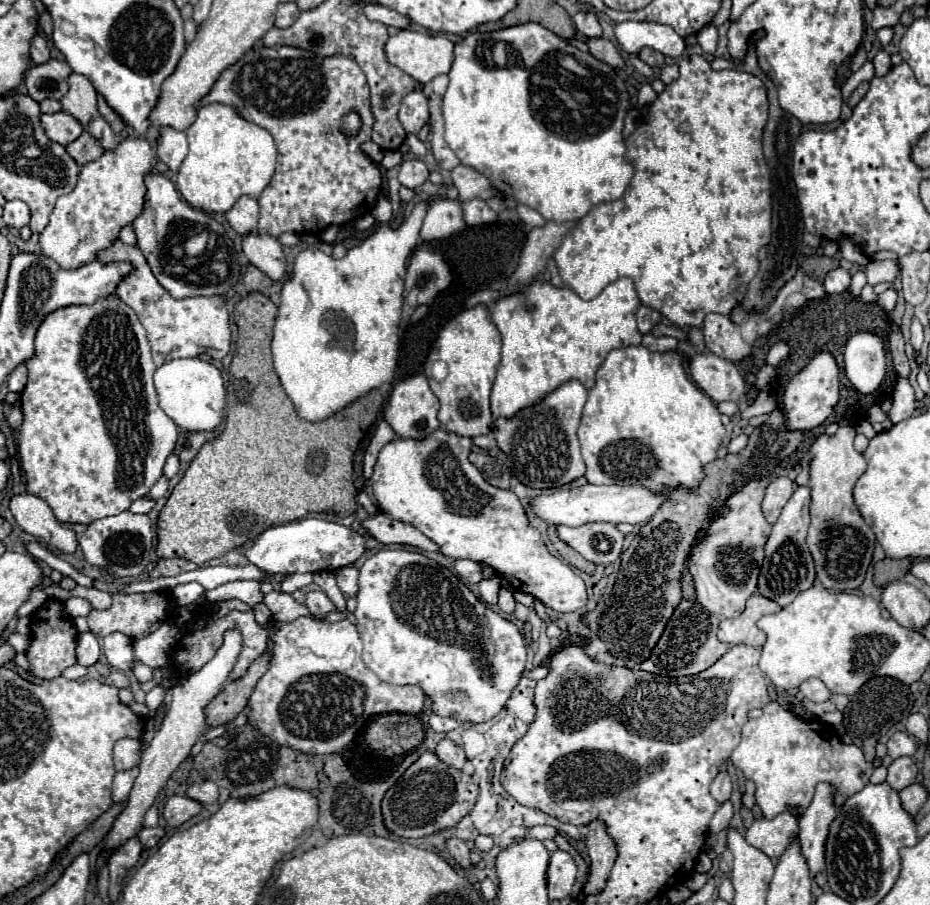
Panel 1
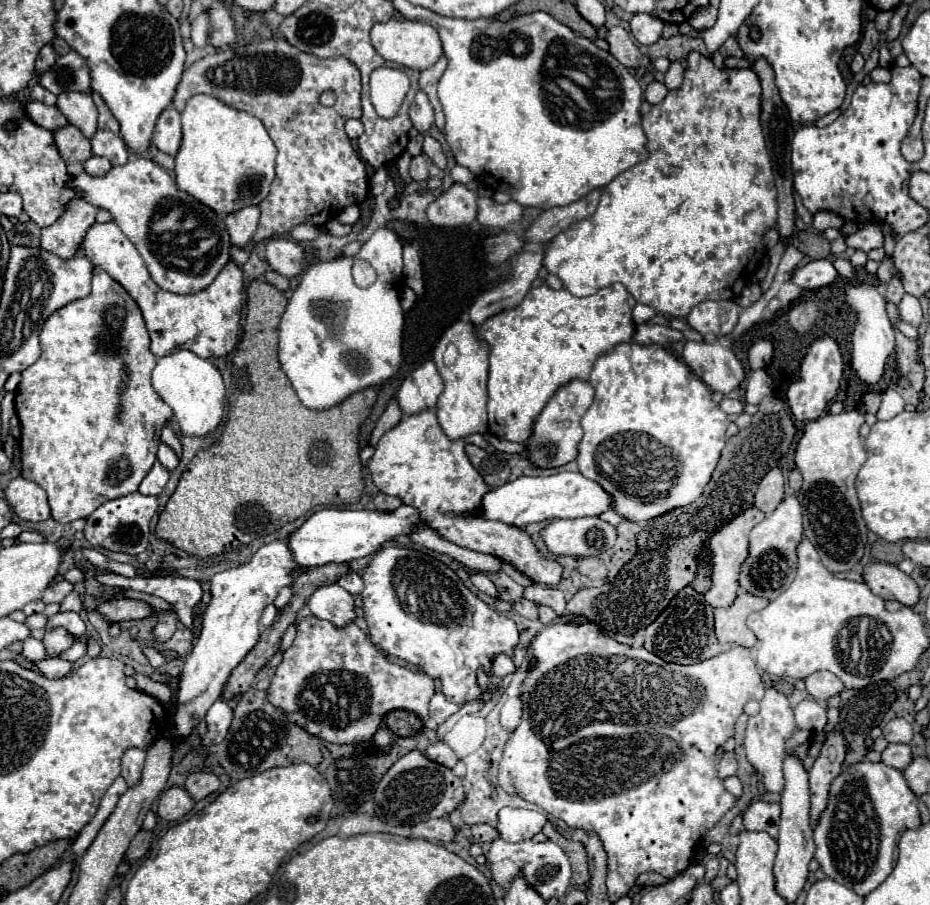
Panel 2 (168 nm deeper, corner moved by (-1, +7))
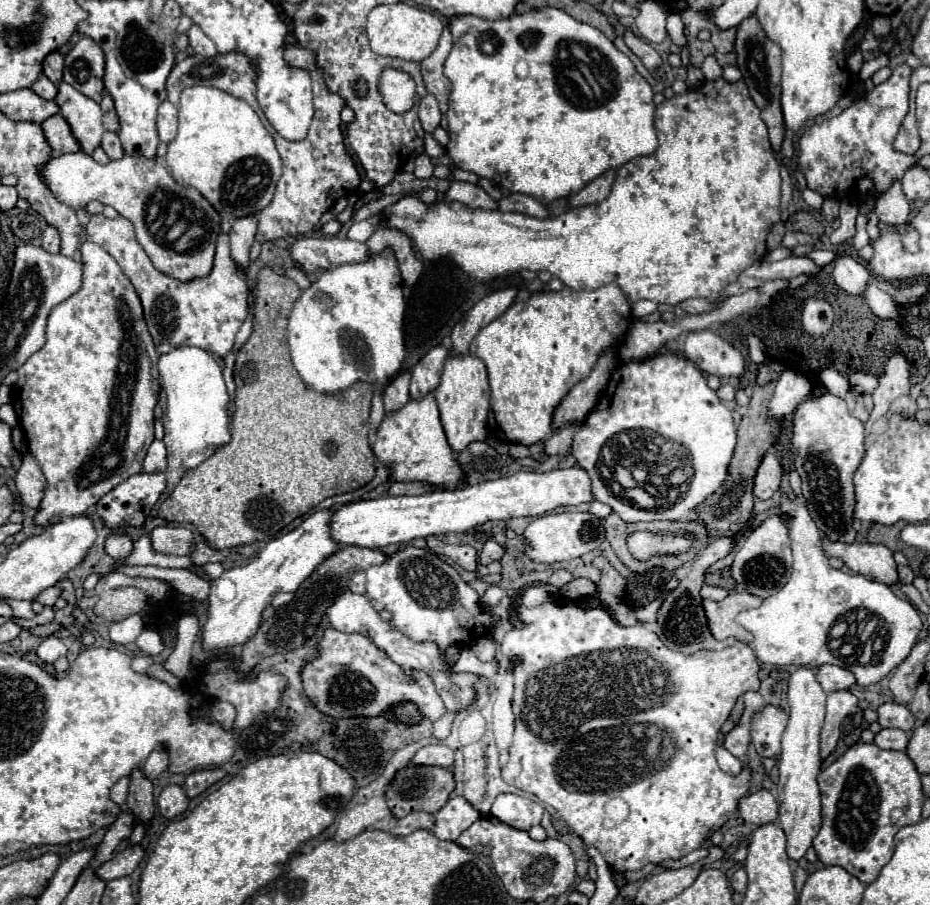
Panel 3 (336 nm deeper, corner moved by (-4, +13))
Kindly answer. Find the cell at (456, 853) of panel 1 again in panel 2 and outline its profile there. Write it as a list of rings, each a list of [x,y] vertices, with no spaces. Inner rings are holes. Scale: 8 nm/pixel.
[[[429,819],[423,823],[417,823],[411,831],[411,837],[421,837],[427,841],[441,841],[441,843],[451,843],[455,841],[457,833],[453,825],[447,819]]]

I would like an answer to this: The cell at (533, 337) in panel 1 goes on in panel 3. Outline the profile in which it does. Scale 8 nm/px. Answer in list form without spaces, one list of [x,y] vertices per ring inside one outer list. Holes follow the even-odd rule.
[[[610,283],[610,285],[604,285],[604,287],[598,287],[598,289],[590,289],[590,291],[574,291],[574,289],[568,289],[568,287],[564,287],[562,291],[548,291],[548,293],[534,293],[530,299],[526,299],[526,301],[516,301],[516,303],[512,303],[500,317],[496,317],[488,327],[484,327],[476,337],[474,337],[474,341],[472,341],[472,345],[470,345],[470,353],[474,355],[474,357],[480,357],[482,361],[484,361],[484,365],[486,365],[486,369],[488,369],[488,379],[490,379],[490,409],[488,413],[488,424],[492,431],[500,431],[500,437],[502,439],[506,439],[506,441],[510,441],[510,443],[522,443],[522,445],[526,445],[526,447],[530,447],[530,445],[534,445],[534,443],[538,443],[538,441],[542,441],[542,439],[548,439],[550,435],[552,435],[552,415],[554,415],[554,411],[556,411],[556,407],[560,405],[560,401],[568,395],[568,391],[576,385],[576,383],[580,383],[582,379],[586,379],[588,375],[590,375],[590,371],[592,371],[592,367],[596,365],[596,359],[598,359],[598,355],[604,351],[604,349],[608,349],[608,347],[612,347],[624,337],[626,332],[629,329],[629,325],[631,325],[631,305],[628,303],[628,299],[626,299],[626,295],[620,291],[620,287],[616,285],[616,283]]]

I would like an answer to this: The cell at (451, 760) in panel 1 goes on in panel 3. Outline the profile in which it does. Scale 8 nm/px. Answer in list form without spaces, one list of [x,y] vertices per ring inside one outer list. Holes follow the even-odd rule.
[[[442,743],[426,745],[420,751],[416,751],[416,755],[412,757],[410,763],[412,765],[432,765],[432,767],[450,769],[454,763],[454,751]]]

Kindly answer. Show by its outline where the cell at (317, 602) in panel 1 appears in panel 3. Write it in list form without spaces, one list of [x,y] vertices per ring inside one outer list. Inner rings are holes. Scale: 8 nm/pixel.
[[[346,591],[346,593],[342,593],[330,605],[330,609],[326,611],[326,617],[332,623],[332,627],[342,631],[342,633],[362,633],[362,635],[366,635],[380,651],[386,653],[388,659],[398,663],[406,671],[406,675],[412,675],[412,671],[424,671],[426,675],[430,675],[430,679],[434,681],[436,691],[444,699],[448,711],[454,711],[454,713],[462,711],[462,709],[470,707],[472,701],[476,699],[474,685],[480,679],[480,675],[474,675],[474,673],[454,673],[452,665],[444,657],[444,651],[440,651],[440,647],[436,643],[432,643],[432,641],[424,641],[424,643],[412,641],[408,635],[398,631],[390,621],[384,621],[378,615],[378,611],[372,607],[368,597]]]

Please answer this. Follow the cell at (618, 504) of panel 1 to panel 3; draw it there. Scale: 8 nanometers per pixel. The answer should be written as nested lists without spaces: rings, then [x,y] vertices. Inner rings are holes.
[[[552,469],[546,473],[518,471],[510,477],[484,481],[478,485],[462,485],[454,491],[440,489],[418,497],[380,497],[342,505],[332,517],[332,537],[340,545],[360,545],[378,549],[392,543],[408,543],[418,537],[466,533],[478,525],[512,517],[538,517],[560,505],[580,505],[592,501],[590,477],[584,469]]]

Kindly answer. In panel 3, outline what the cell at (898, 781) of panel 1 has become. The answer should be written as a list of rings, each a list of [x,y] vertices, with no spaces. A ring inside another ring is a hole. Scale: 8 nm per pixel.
[[[882,729],[880,733],[874,735],[874,743],[880,749],[906,751],[906,747],[908,747],[908,735],[902,729]]]

